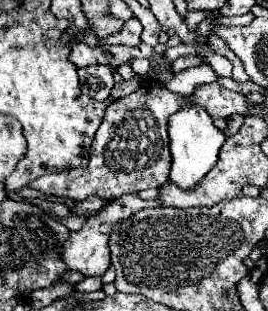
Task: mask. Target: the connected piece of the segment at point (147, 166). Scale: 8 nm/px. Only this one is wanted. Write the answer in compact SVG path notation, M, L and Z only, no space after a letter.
M146 81L128 97L122 97L108 105L102 125L98 127L94 141L88 151L88 165L60 171L56 175L44 175L30 181L26 187L64 197L74 201L84 201L88 195L98 195L106 201L120 197L124 193L138 193L148 187L160 187L168 181L168 167L170 167L170 151L168 151L168 119L176 111L184 107L184 103L202 105L212 119L222 117L228 119L236 113L244 115L248 111L246 95L228 91L218 83L212 87L196 89L192 97L182 97L178 93L168 91L160 81Z

